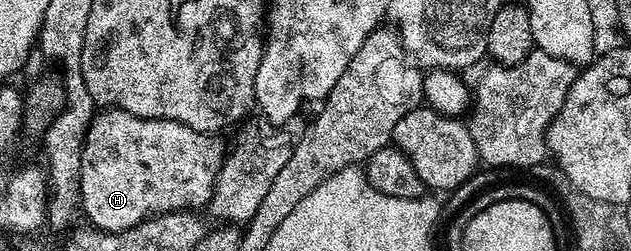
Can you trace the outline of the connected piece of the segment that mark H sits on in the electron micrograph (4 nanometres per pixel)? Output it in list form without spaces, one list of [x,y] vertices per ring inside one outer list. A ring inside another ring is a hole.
[[[104,108],[96,112],[91,126],[87,132],[87,138],[81,151],[81,167],[79,168],[79,203],[81,213],[88,217],[90,224],[96,229],[103,230],[104,233],[120,233],[126,229],[132,229],[146,221],[148,217],[158,217],[161,213],[178,213],[180,211],[199,211],[210,206],[211,197],[215,193],[215,181],[223,166],[225,156],[225,145],[223,149],[222,136],[210,133],[198,133],[193,127],[189,127],[180,121],[164,121],[161,117],[138,117],[124,109]]]

